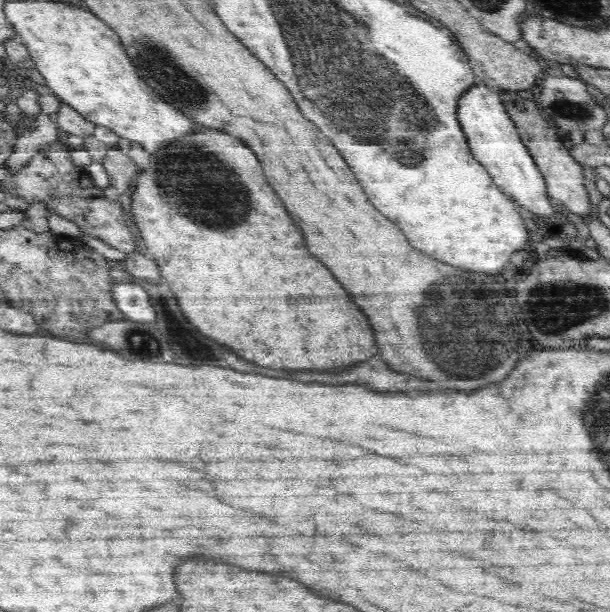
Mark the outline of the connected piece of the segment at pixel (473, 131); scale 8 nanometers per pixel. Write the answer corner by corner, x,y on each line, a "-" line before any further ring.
476,84
467,89
459,105
459,120
471,146
471,152
490,174
496,185
503,189
520,207
539,217
554,217
556,207
548,193
547,177
520,137
519,129
504,109
498,92

